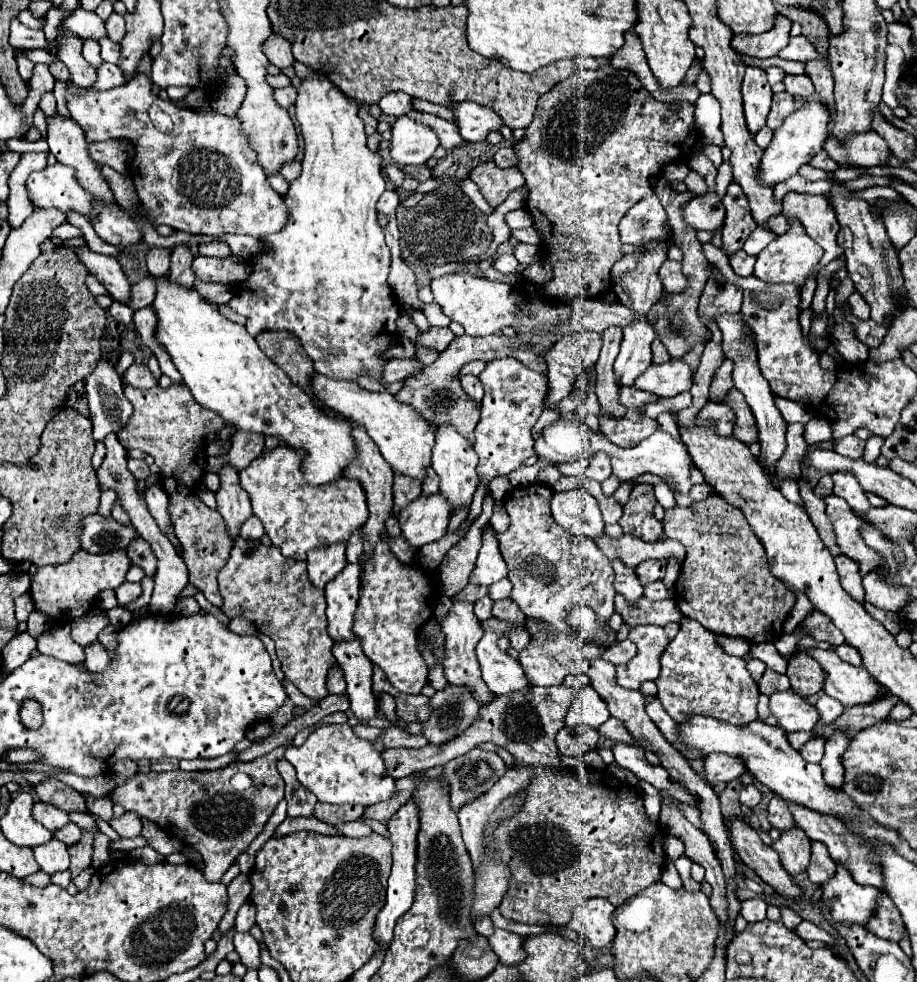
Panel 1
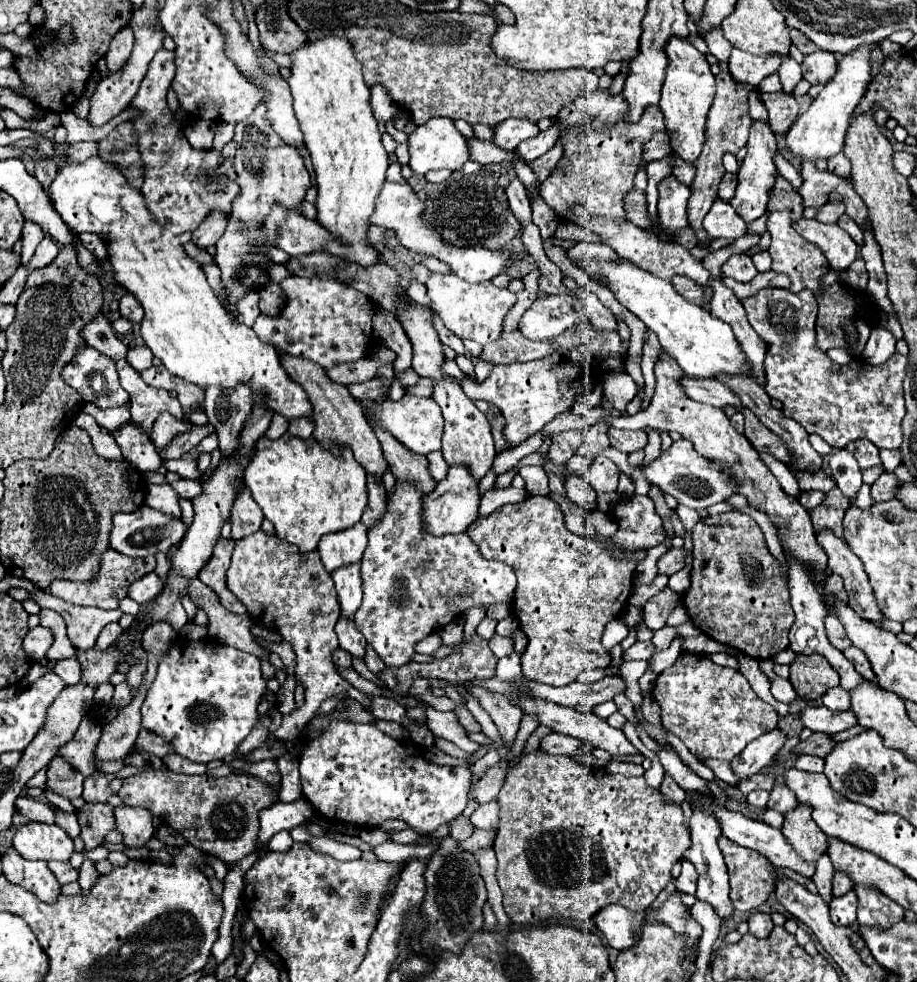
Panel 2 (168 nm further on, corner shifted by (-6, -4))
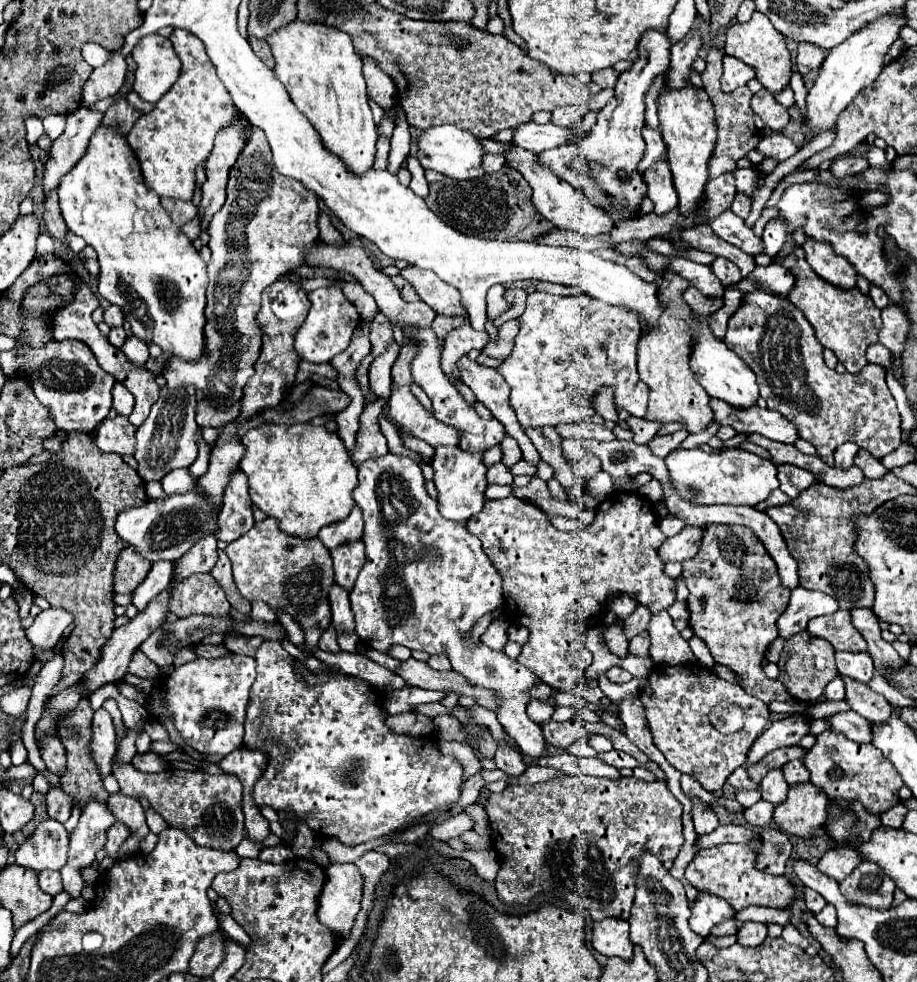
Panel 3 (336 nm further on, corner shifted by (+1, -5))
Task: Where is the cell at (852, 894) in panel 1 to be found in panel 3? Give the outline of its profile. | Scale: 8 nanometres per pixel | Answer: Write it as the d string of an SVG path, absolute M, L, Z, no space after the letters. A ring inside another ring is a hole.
M827 904L817 916L817 922L819 924L823 924L823 926L827 926L827 928L835 928L835 922L837 922L837 914L835 914L835 906L831 906L831 904Z

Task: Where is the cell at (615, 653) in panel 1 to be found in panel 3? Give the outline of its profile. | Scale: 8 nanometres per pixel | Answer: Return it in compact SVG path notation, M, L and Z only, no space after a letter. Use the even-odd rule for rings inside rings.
M643 632L643 634L637 634L631 642L629 642L629 652L631 654L637 654L637 656L647 656L649 652L649 634Z

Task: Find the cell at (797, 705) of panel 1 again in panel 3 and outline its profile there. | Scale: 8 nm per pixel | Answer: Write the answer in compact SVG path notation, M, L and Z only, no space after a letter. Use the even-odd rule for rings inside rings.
M853 710L843 712L843 714L835 714L829 720L831 720L831 730L833 732L845 734L853 742L871 742L873 724L867 722L863 716L855 714Z

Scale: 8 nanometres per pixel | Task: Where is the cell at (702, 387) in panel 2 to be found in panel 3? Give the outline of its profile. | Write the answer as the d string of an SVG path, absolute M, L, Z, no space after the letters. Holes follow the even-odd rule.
M715 398L711 400L711 408L715 414L713 422L721 426L731 426L737 434L761 434L769 440L783 444L795 444L795 440L799 438L797 428L775 410L759 406L747 410L733 410L731 406Z

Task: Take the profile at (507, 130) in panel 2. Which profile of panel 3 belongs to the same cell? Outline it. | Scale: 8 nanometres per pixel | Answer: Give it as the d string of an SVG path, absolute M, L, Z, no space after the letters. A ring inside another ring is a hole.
M527 122L517 126L513 142L525 150L531 152L543 152L543 150L551 150L569 142L581 142L583 138L587 138L589 132L575 132L571 128L561 128L555 124L535 124L535 122Z

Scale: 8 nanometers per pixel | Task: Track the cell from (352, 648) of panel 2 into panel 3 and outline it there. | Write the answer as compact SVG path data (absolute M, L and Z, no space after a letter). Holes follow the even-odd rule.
M339 584L331 586L329 592L329 604L331 604L331 614L333 614L333 626L337 634L341 632L353 632L353 612L349 606L349 592L343 590Z

